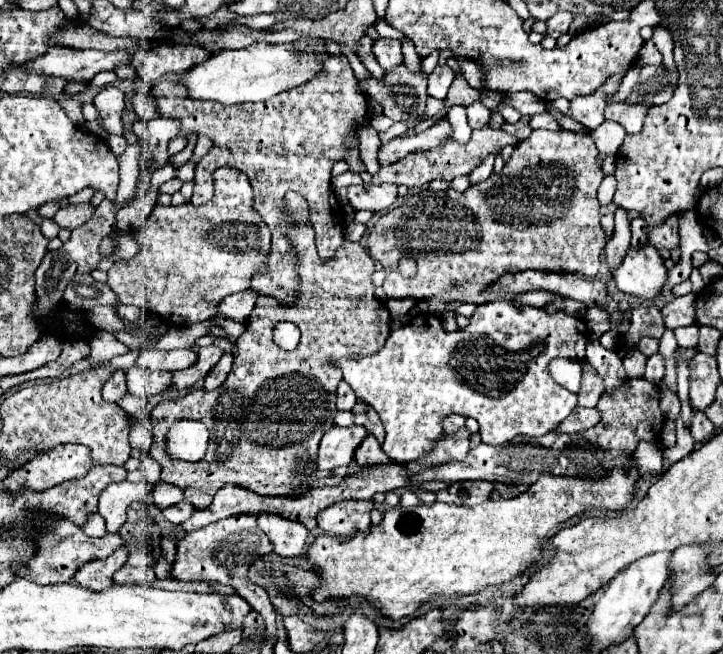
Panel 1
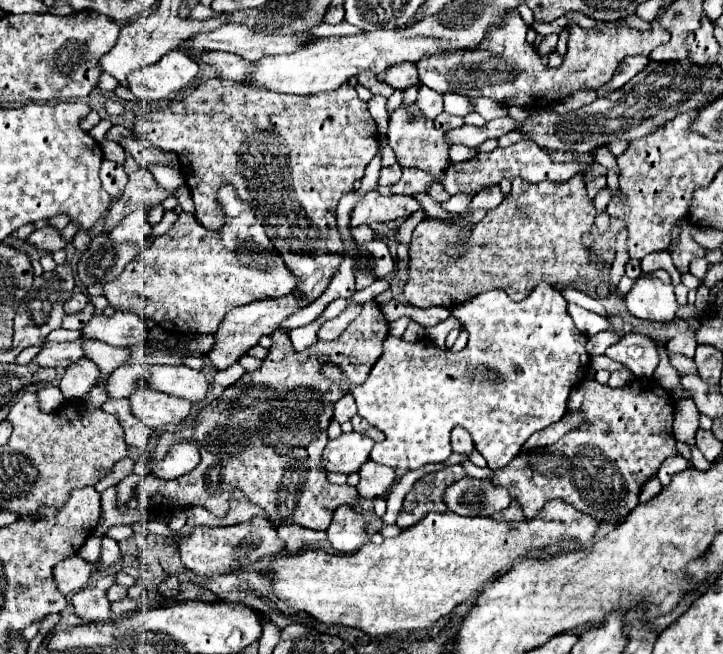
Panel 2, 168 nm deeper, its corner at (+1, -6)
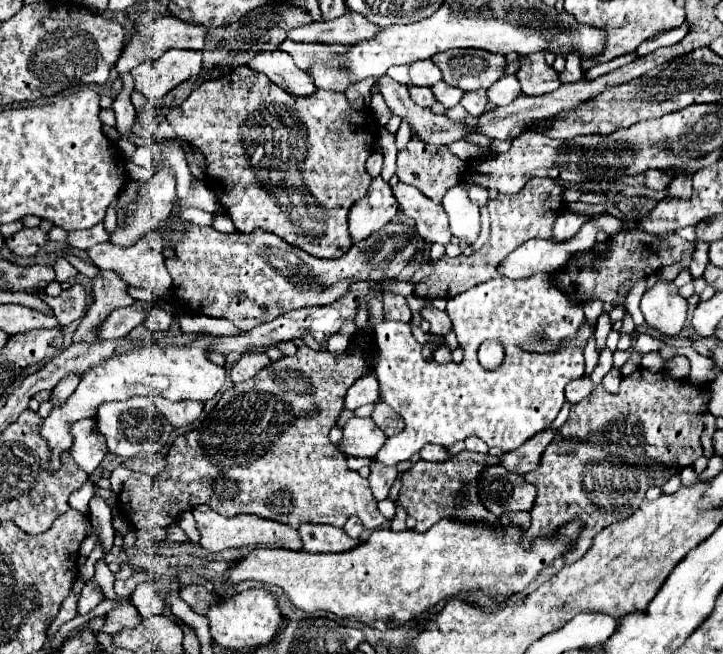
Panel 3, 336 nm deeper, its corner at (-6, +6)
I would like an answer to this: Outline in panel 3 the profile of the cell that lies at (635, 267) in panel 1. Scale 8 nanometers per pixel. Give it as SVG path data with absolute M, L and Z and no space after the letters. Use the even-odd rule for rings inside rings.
M659 280L643 294L641 312L649 328L663 336L677 336L687 320L687 300L679 296L673 282Z

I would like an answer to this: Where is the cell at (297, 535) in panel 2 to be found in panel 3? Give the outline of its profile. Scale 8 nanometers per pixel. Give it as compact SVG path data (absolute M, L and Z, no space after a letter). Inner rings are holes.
M303 524L299 528L305 552L347 552L361 544L359 538L349 538L345 530L321 524Z

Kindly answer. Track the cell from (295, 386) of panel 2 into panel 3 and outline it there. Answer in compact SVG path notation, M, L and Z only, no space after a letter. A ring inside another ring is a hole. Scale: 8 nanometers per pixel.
M361 336L359 342L353 342L341 358L301 346L295 356L285 356L251 380L229 388L199 428L177 436L167 452L167 468L163 472L155 474L153 478L143 472L133 472L123 484L117 506L121 516L137 532L135 548L145 550L149 546L167 542L169 526L179 522L183 512L193 510L199 504L207 504L223 516L255 514L293 528L299 528L305 522L343 528L349 516L359 516L367 530L381 528L387 518L377 508L369 480L361 478L359 472L349 470L347 456L343 456L329 442L329 430L337 424L343 412L347 390L357 378L369 372L371 360L365 354L369 346L371 336Z

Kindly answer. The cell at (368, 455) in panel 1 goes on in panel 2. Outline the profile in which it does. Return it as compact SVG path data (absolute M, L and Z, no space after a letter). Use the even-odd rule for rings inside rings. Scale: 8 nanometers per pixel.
M368 460L362 464L362 468L358 470L360 474L360 482L358 482L358 494L362 498L376 498L382 496L390 490L392 482L396 480L394 468L388 466L380 466L374 460Z

